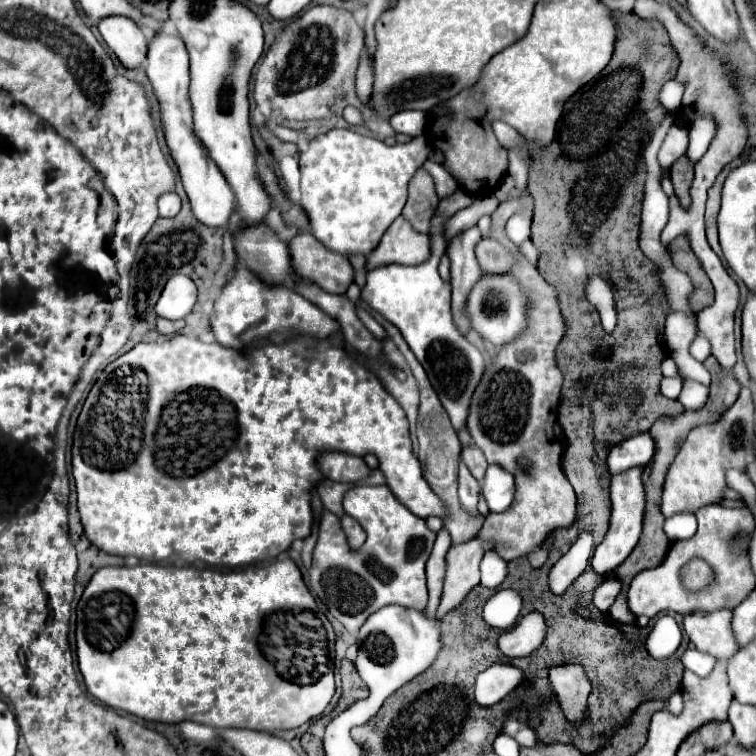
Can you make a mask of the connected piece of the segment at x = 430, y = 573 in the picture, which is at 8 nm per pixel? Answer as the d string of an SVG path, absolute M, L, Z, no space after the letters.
M439 529L437 533L437 541L433 547L433 553L427 561L427 589L429 589L429 603L425 609L425 615L429 619L435 619L435 611L441 599L441 591L443 591L443 579L445 579L445 557L447 551L451 547L451 537L447 533L447 529Z

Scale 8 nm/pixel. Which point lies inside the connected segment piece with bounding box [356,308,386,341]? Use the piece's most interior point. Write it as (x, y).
(371, 324)

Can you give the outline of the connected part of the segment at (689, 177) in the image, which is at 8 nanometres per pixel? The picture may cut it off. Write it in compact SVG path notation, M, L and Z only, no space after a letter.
M681 157L679 161L675 161L671 165L669 173L671 173L671 181L675 187L675 195L679 197L679 203L683 207L687 207L691 203L689 189L691 189L691 181L693 181L693 163L687 157Z

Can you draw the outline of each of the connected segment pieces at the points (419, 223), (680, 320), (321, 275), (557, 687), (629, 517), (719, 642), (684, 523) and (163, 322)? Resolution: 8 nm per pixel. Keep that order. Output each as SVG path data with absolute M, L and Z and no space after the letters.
M421 167L415 171L413 179L409 181L409 199L403 209L403 215L419 233L431 231L431 219L437 211L439 198L433 185L431 175Z
M677 313L668 315L664 327L664 340L670 349L670 356L685 377L709 387L711 383L709 371L703 367L703 363L692 358L688 351L693 335L695 335L695 323L687 315Z
M299 233L289 243L293 271L315 281L329 293L345 293L353 281L353 267L343 255L327 251L311 233Z
M559 665L549 671L551 687L571 725L577 725L587 715L587 695L591 685L579 665Z
M633 467L615 479L611 479L611 519L609 519L609 531L605 539L595 547L591 567L599 575L611 573L619 563L627 559L627 555L633 551L635 543L641 535L641 521L643 521L643 509L645 509L645 495L643 495L643 483L641 483L641 467Z
M719 609L713 613L695 611L693 615L683 617L683 629L699 651L727 661L737 651L737 643L731 635L729 621L729 609Z
M675 513L665 519L665 533L669 539L691 538L697 530L697 519L693 513Z
M163 317L157 319L157 329L159 329L161 335L173 335L173 333L181 331L183 325L185 325L183 319L179 319L179 321L169 321L169 319L163 319Z

